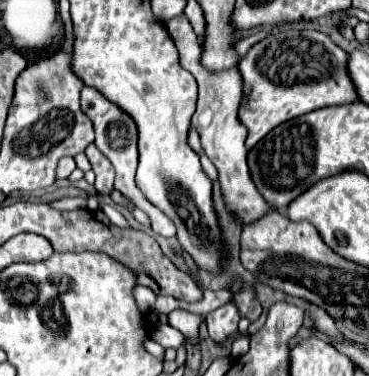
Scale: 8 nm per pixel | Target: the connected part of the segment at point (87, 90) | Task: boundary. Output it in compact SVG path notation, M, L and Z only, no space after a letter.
M83 87L81 91L81 109L85 111L85 115L89 115L89 119L95 125L95 145L97 149L113 163L115 167L115 189L119 189L125 197L129 197L131 201L135 201L135 205L147 213L147 217L151 219L151 227L157 235L163 237L175 237L175 225L169 217L165 217L165 213L161 213L161 209L153 207L145 195L139 193L137 185L135 185L135 169L137 169L137 125L133 121L133 117L129 113L125 113L119 105L115 105L113 101L109 101L103 93L99 93L95 87Z

